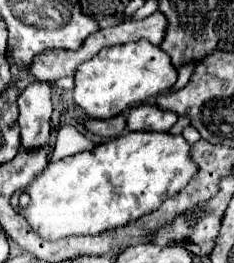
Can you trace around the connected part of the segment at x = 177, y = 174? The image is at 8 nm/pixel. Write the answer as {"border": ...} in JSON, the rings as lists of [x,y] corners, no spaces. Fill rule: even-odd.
{"border":[[[128,131],[98,145],[94,151],[50,161],[24,189],[30,203],[18,213],[46,241],[58,241],[68,235],[98,235],[156,211],[166,199],[186,187],[196,171],[198,167],[190,159],[190,145],[182,135]]]}

